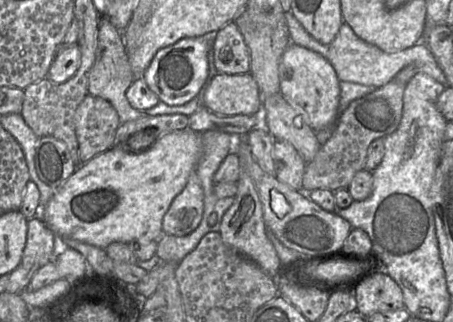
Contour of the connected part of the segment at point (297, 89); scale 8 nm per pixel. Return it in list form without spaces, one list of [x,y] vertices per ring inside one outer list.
[[[291,43],[280,61],[279,80],[281,94],[305,116],[315,132],[335,123],[340,100],[340,80],[322,55]]]

